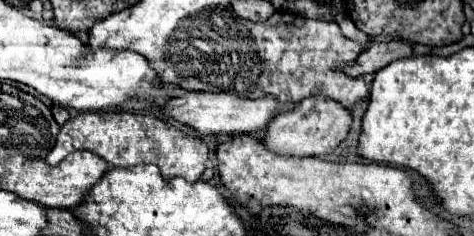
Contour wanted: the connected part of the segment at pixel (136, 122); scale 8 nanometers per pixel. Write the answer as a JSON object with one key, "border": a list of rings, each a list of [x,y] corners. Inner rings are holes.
{"border":[[[86,111],[86,113],[78,113],[70,121],[66,121],[60,127],[60,133],[56,137],[56,145],[48,153],[46,163],[58,165],[66,155],[80,151],[80,149],[102,157],[106,163],[110,163],[114,167],[132,167],[132,165],[142,165],[142,163],[154,163],[164,173],[166,181],[174,179],[174,177],[184,177],[186,181],[198,181],[204,173],[204,161],[208,157],[208,147],[200,139],[186,137],[182,131],[166,125],[164,121],[160,121],[156,117],[144,117],[144,115],[136,115],[136,113],[110,113],[110,111],[100,111],[100,113]]]}

